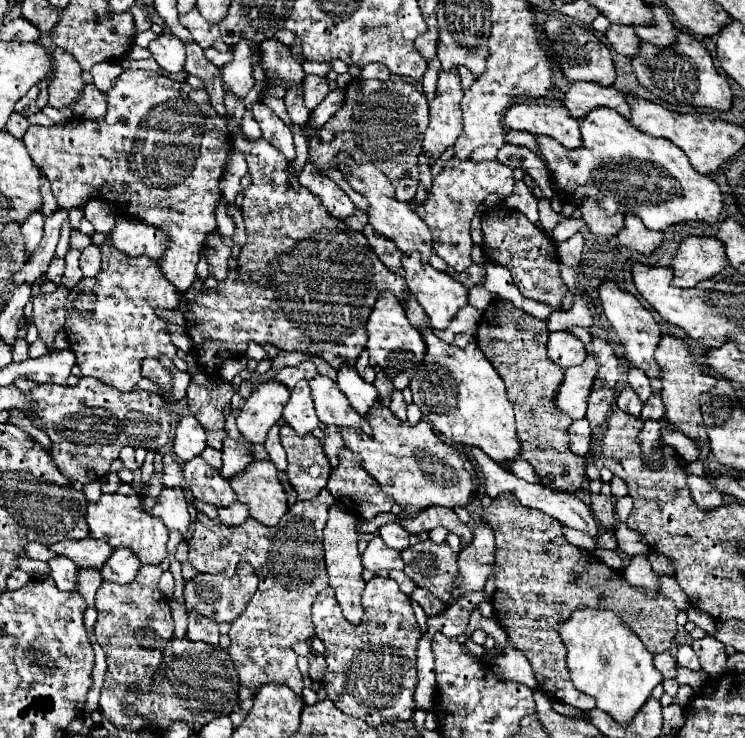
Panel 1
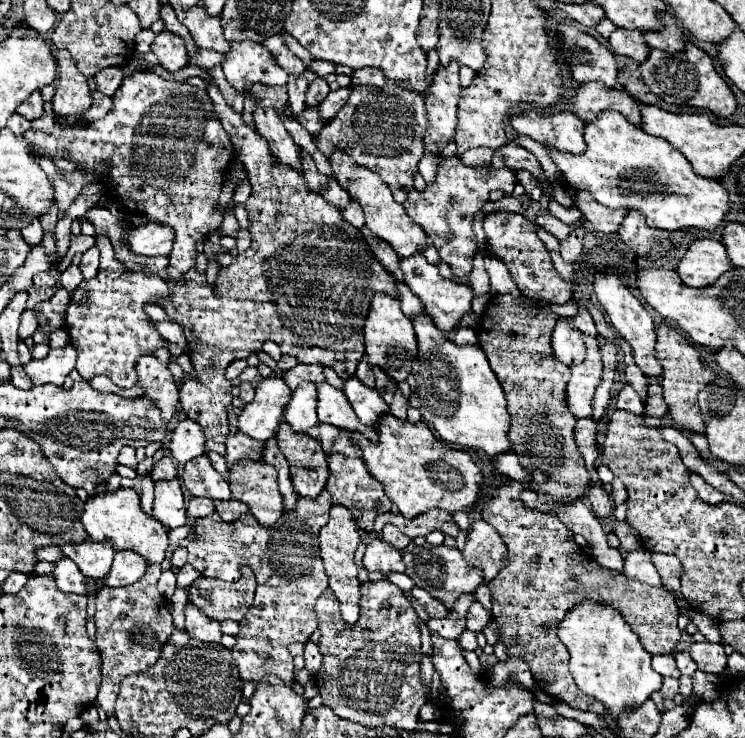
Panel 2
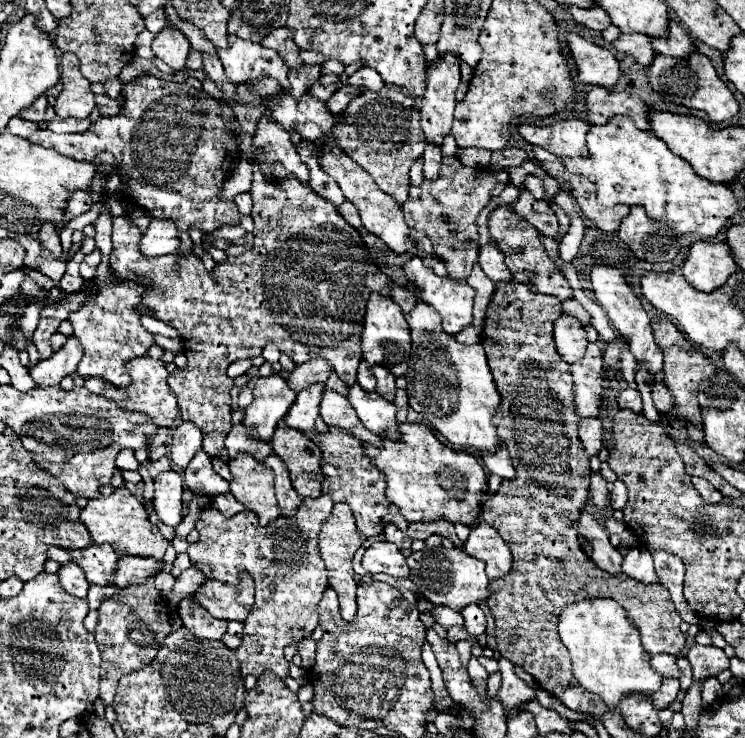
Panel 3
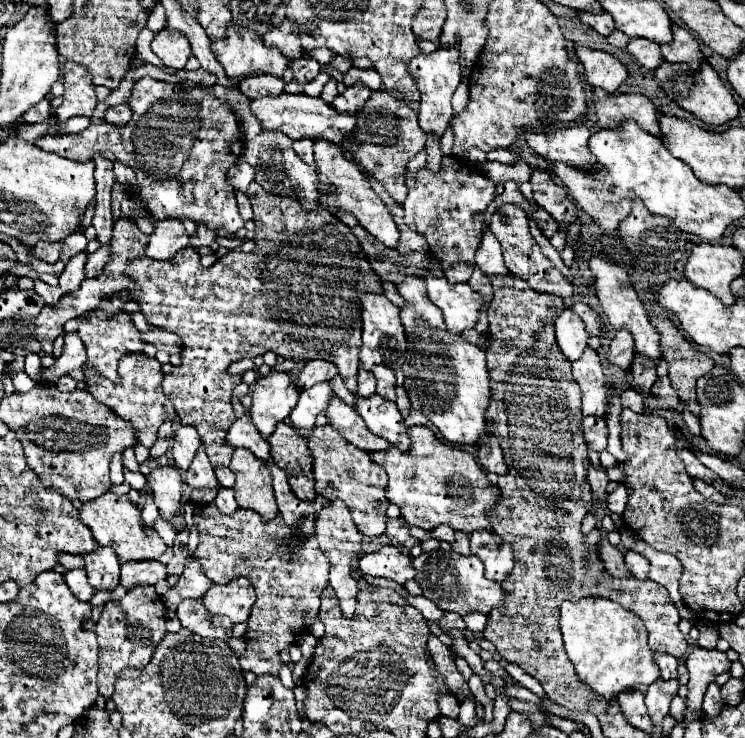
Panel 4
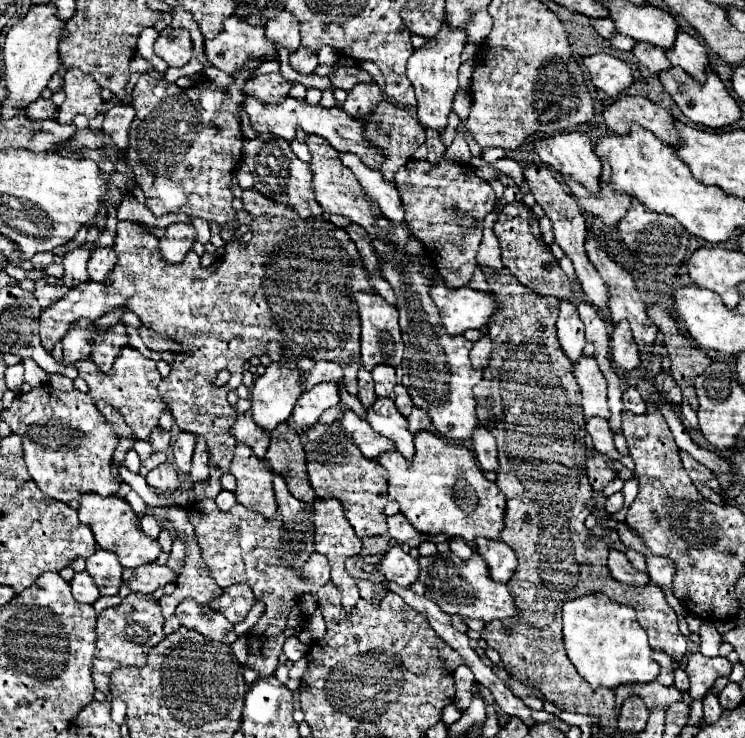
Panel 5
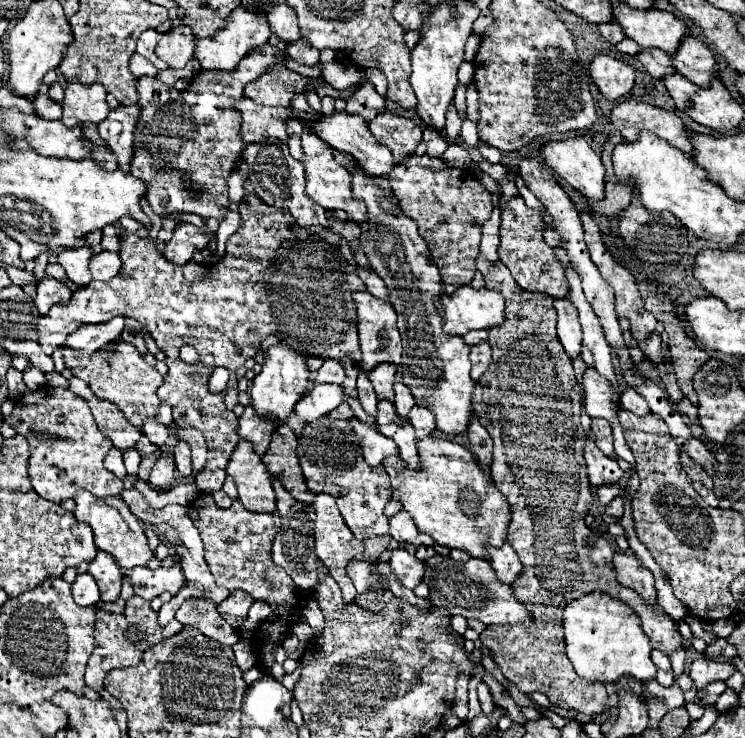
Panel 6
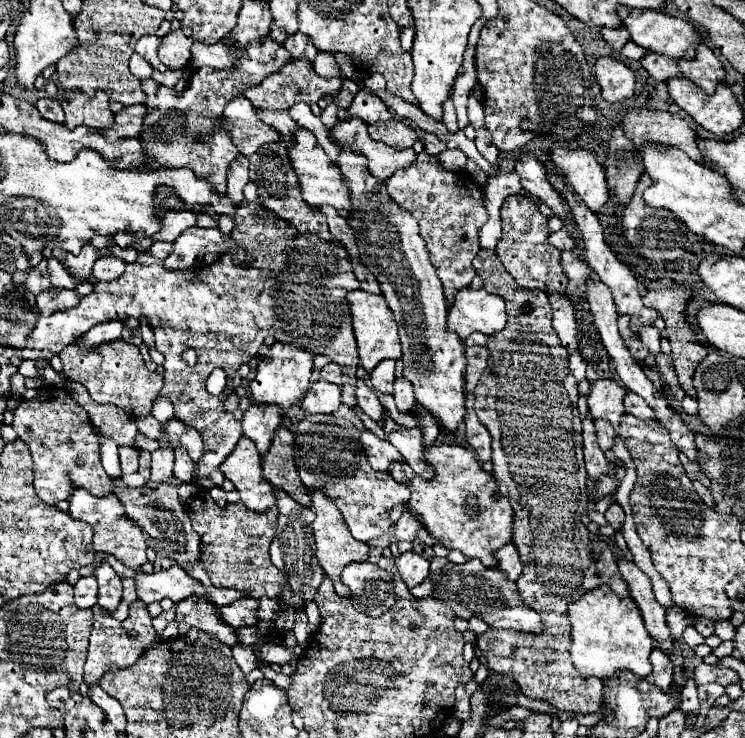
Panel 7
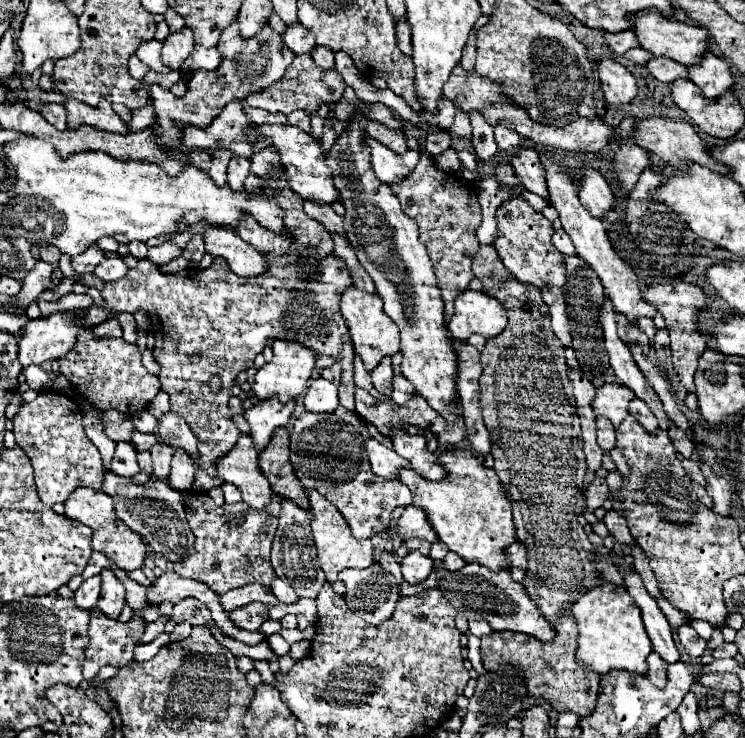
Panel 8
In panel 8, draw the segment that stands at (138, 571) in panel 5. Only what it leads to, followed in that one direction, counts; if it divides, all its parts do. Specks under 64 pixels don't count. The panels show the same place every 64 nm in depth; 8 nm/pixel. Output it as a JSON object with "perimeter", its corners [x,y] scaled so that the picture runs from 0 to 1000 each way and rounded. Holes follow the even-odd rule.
{"perimeter":[[[226,772],[220,775],[217,780],[212,780],[201,794],[196,794],[196,810],[201,818],[215,818],[217,813],[226,813],[231,818],[252,810],[252,808],[260,808],[266,810],[268,816],[274,816],[282,829],[285,829],[285,837],[290,843],[290,848],[309,864],[314,867],[322,867],[328,873],[346,873],[349,867],[354,867],[354,862],[344,854],[344,856],[333,856],[333,854],[319,854],[309,840],[306,840],[306,832],[301,829],[301,824],[295,821],[295,813],[293,813],[293,805],[285,802],[274,789],[266,789],[266,786],[258,786],[258,783],[247,783],[242,778],[236,778],[234,772]]]}

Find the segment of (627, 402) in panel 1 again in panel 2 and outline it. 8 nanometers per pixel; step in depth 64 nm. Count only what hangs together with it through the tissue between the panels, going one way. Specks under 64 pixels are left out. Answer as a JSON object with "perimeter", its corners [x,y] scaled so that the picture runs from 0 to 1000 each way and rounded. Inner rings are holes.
{"perimeter":[[[838,523],[832,528],[830,542],[827,542],[827,550],[832,556],[840,556],[840,558],[848,558],[848,561],[856,561],[856,564],[864,558],[864,545],[859,542],[859,537],[846,523]]]}

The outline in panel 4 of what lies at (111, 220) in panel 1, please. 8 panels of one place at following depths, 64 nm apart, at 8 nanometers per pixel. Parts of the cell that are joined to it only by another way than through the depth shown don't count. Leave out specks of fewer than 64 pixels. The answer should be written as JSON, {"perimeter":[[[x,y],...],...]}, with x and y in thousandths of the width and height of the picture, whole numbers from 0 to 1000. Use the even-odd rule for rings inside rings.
{"perimeter":[[[344,244],[333,252],[330,263],[338,274],[344,301],[344,336],[336,344],[328,344],[317,336],[306,347],[295,350],[293,358],[274,363],[268,358],[266,341],[252,333],[231,352],[207,352],[193,344],[199,320],[185,312],[180,295],[158,295],[153,301],[153,317],[148,328],[150,352],[145,355],[145,363],[140,363],[132,377],[113,379],[102,396],[86,398],[75,412],[59,415],[48,431],[48,458],[56,469],[56,477],[70,480],[70,463],[83,453],[89,434],[129,420],[134,404],[140,401],[174,393],[177,407],[188,412],[188,423],[201,439],[239,453],[250,470],[255,470],[244,472],[244,493],[220,512],[217,527],[231,542],[242,572],[258,575],[266,583],[285,631],[306,631],[311,621],[311,607],[303,602],[306,580],[317,569],[309,547],[309,528],[325,512],[311,512],[306,507],[307,496],[325,485],[344,485],[357,474],[368,474],[373,482],[389,485],[395,491],[413,491],[419,485],[443,488],[454,496],[459,512],[475,512],[483,493],[483,425],[478,425],[483,423],[483,401],[513,393],[513,379],[499,366],[481,322],[440,282],[427,276],[424,285],[408,287],[397,260],[392,260],[392,266],[370,266],[357,260]]]}

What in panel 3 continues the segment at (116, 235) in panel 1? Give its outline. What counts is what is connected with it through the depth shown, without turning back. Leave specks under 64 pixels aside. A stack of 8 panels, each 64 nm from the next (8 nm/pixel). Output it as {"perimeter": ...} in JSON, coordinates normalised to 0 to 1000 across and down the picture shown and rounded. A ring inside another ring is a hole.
{"perimeter":[[[204,298],[188,322],[188,341],[199,350],[234,344],[239,336],[239,312],[234,301]]]}

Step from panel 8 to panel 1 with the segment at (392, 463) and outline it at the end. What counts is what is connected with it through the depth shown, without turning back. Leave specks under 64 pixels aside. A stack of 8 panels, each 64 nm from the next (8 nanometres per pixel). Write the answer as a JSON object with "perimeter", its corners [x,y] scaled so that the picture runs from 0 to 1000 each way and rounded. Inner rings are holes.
{"perimeter":[[[421,509],[416,518],[419,542],[424,547],[424,561],[430,572],[438,577],[467,577],[467,580],[483,580],[489,585],[499,585],[494,577],[494,569],[483,564],[467,542],[462,542],[462,534],[451,526],[451,518],[440,509]]]}

